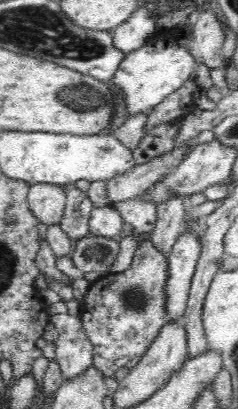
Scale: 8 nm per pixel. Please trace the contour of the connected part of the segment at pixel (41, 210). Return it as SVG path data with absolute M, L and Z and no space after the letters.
M36 183L28 188L26 203L38 223L50 227L59 225L66 205L66 189L47 183Z

